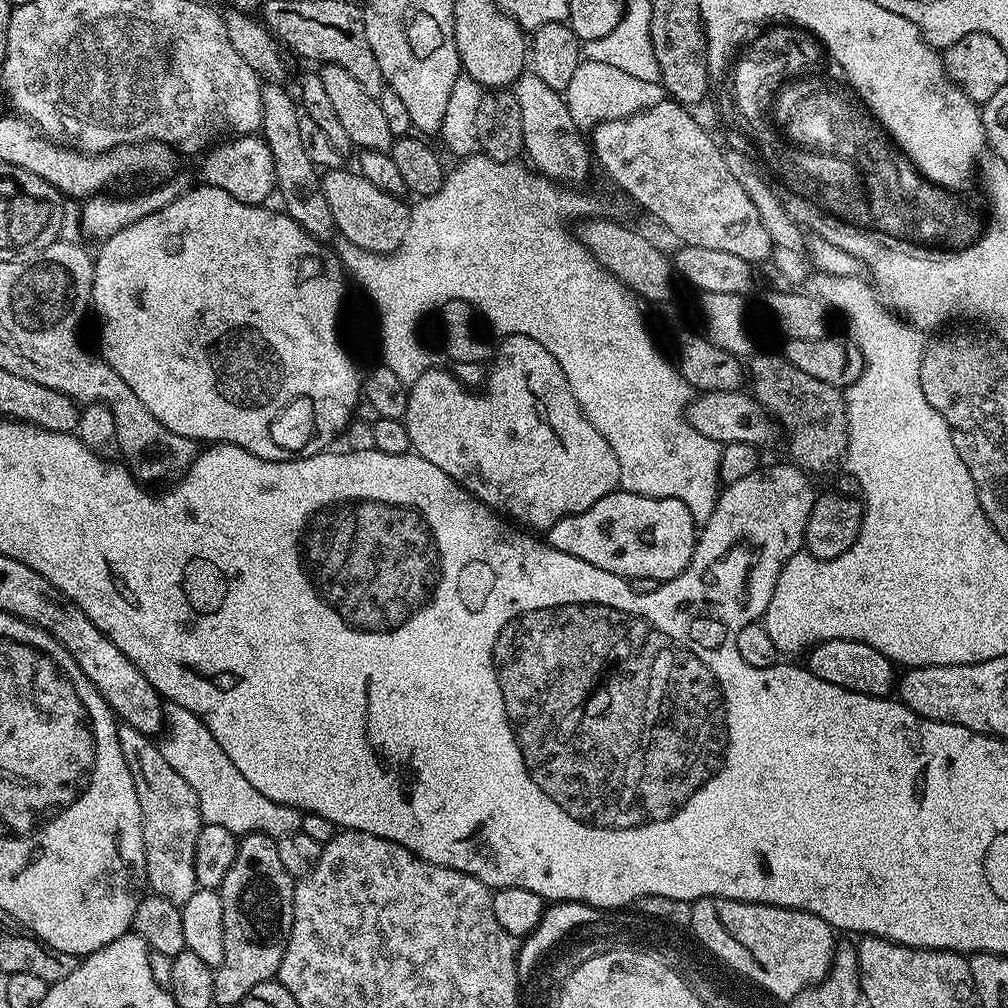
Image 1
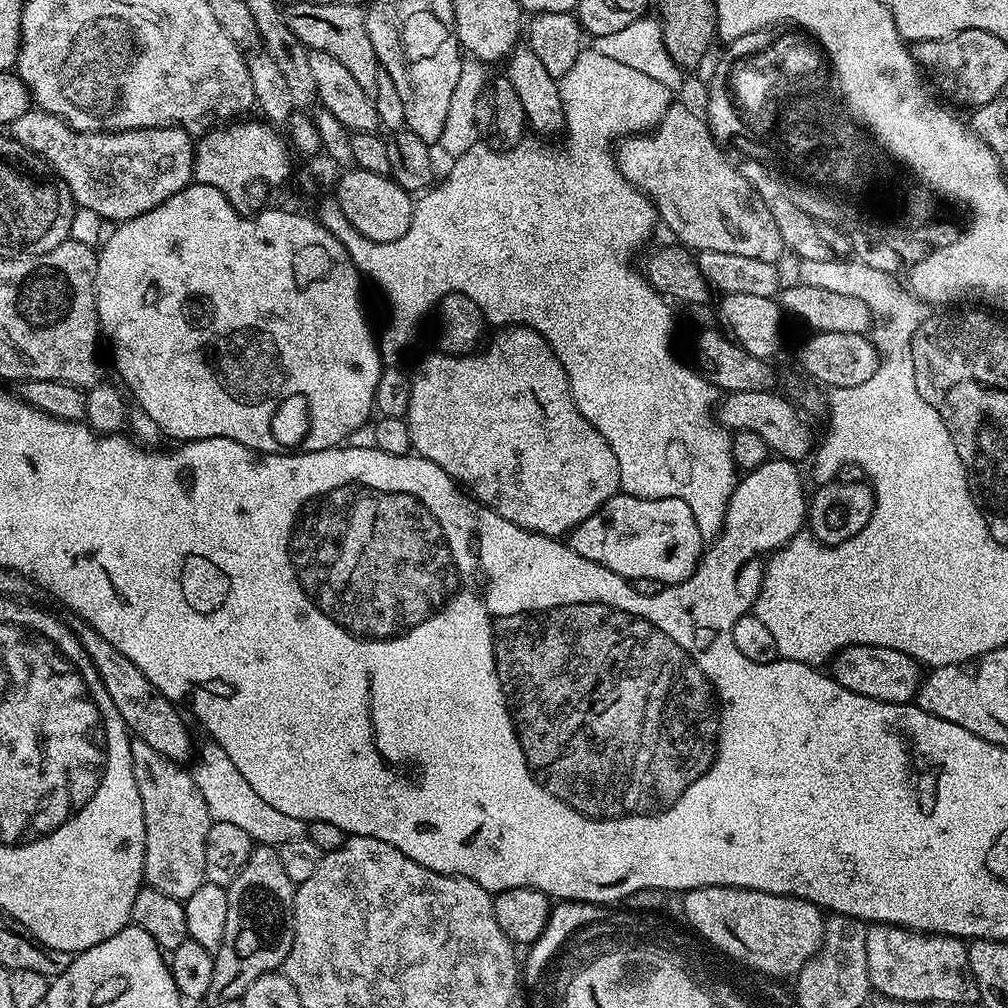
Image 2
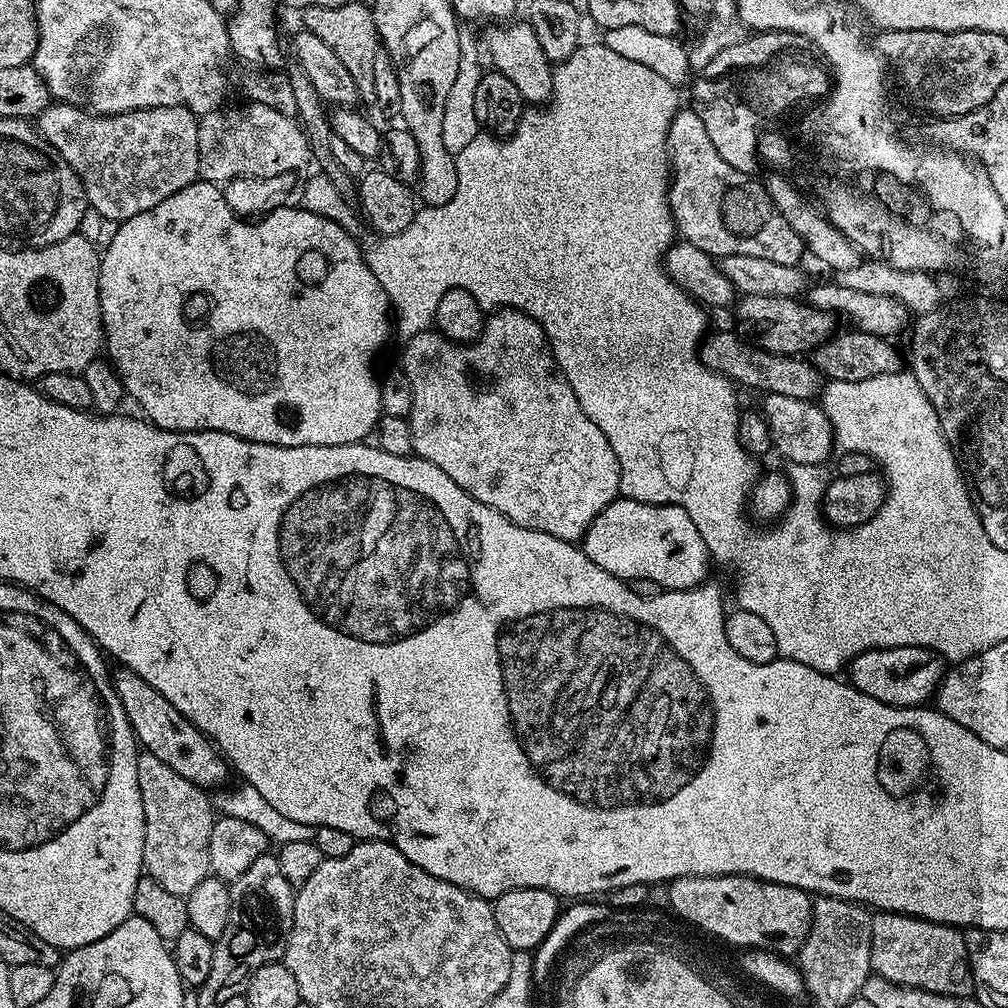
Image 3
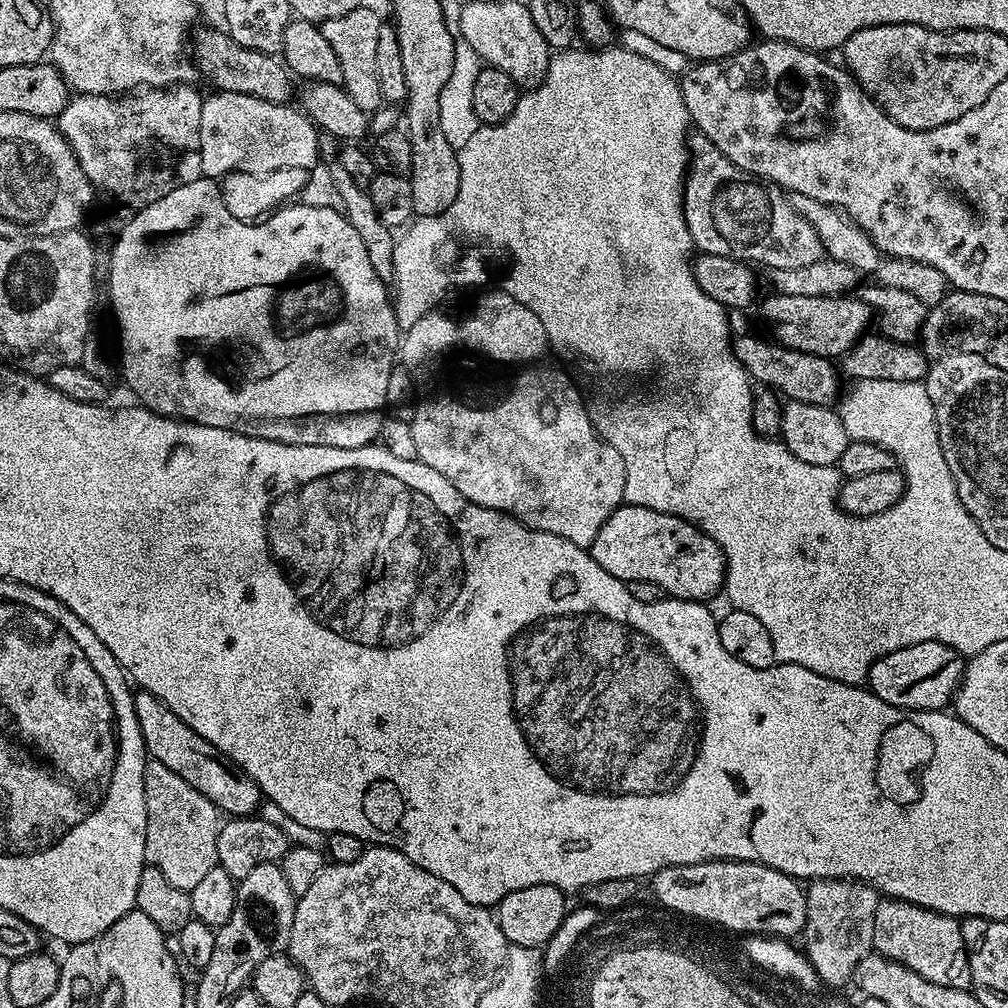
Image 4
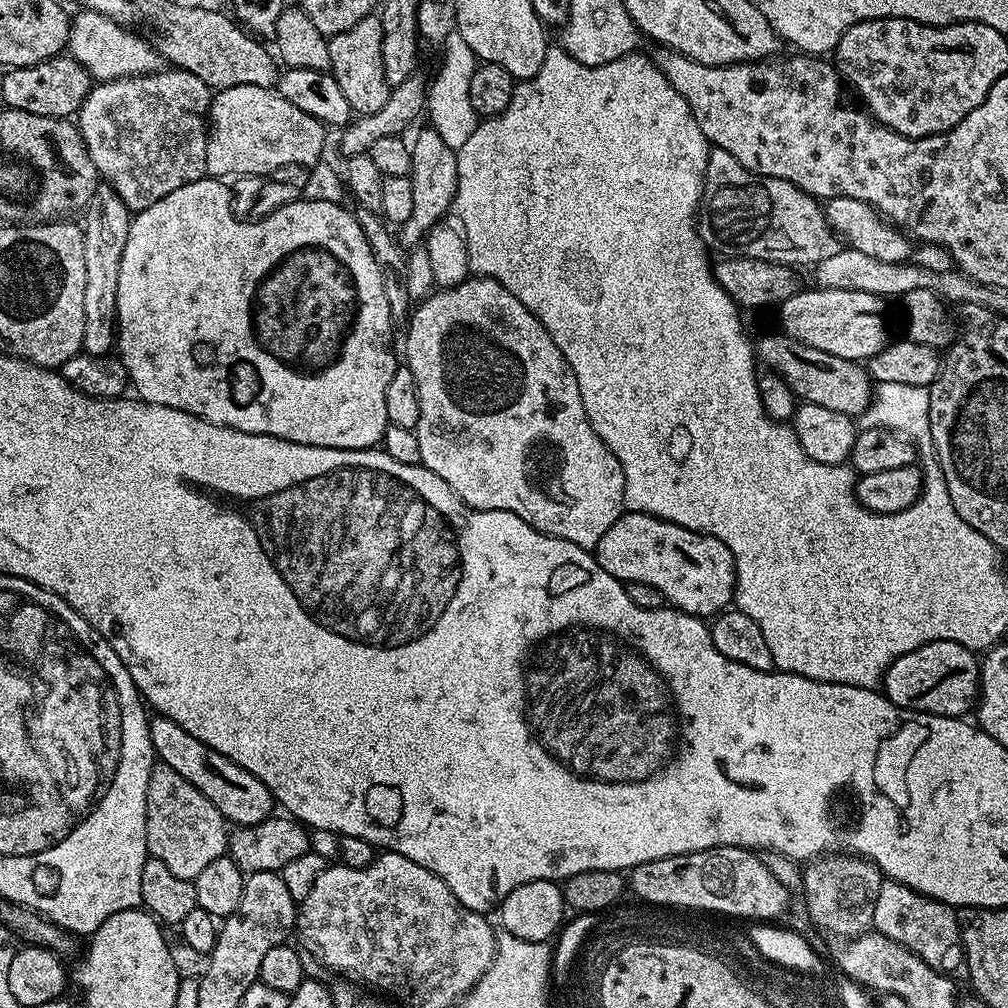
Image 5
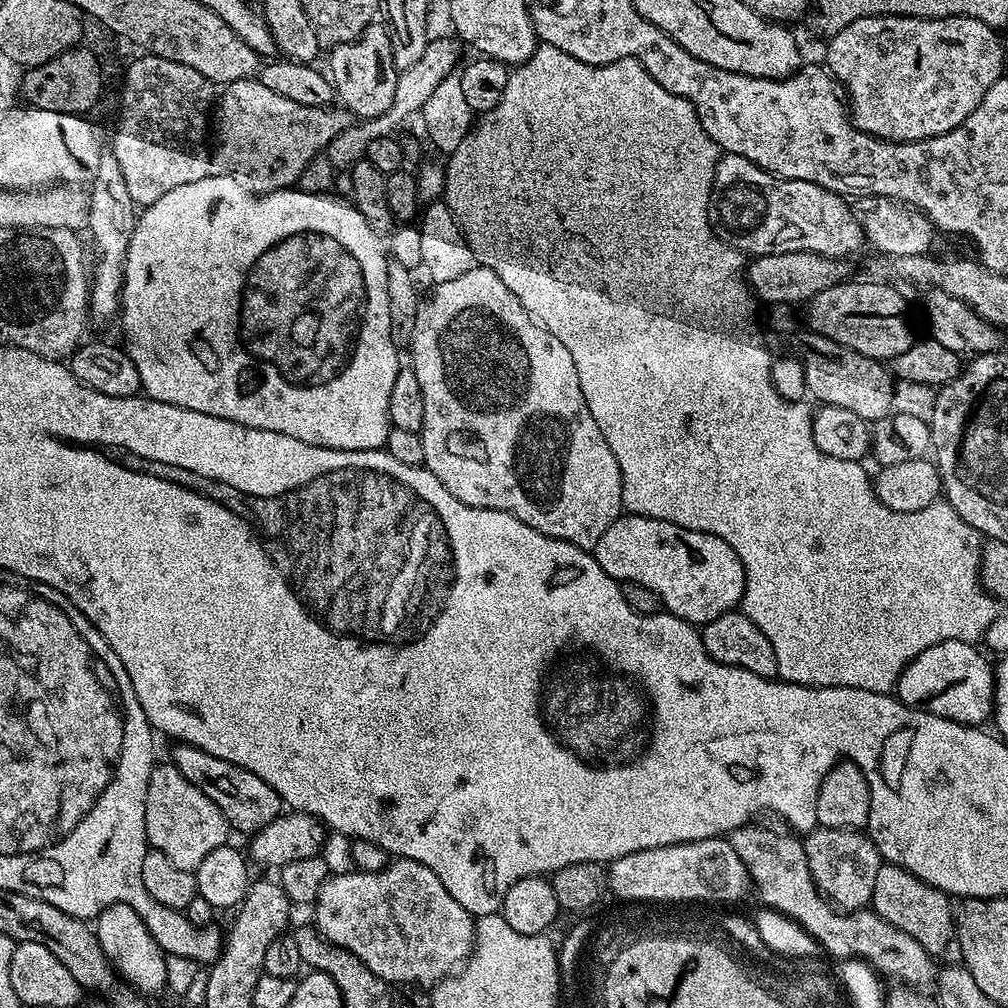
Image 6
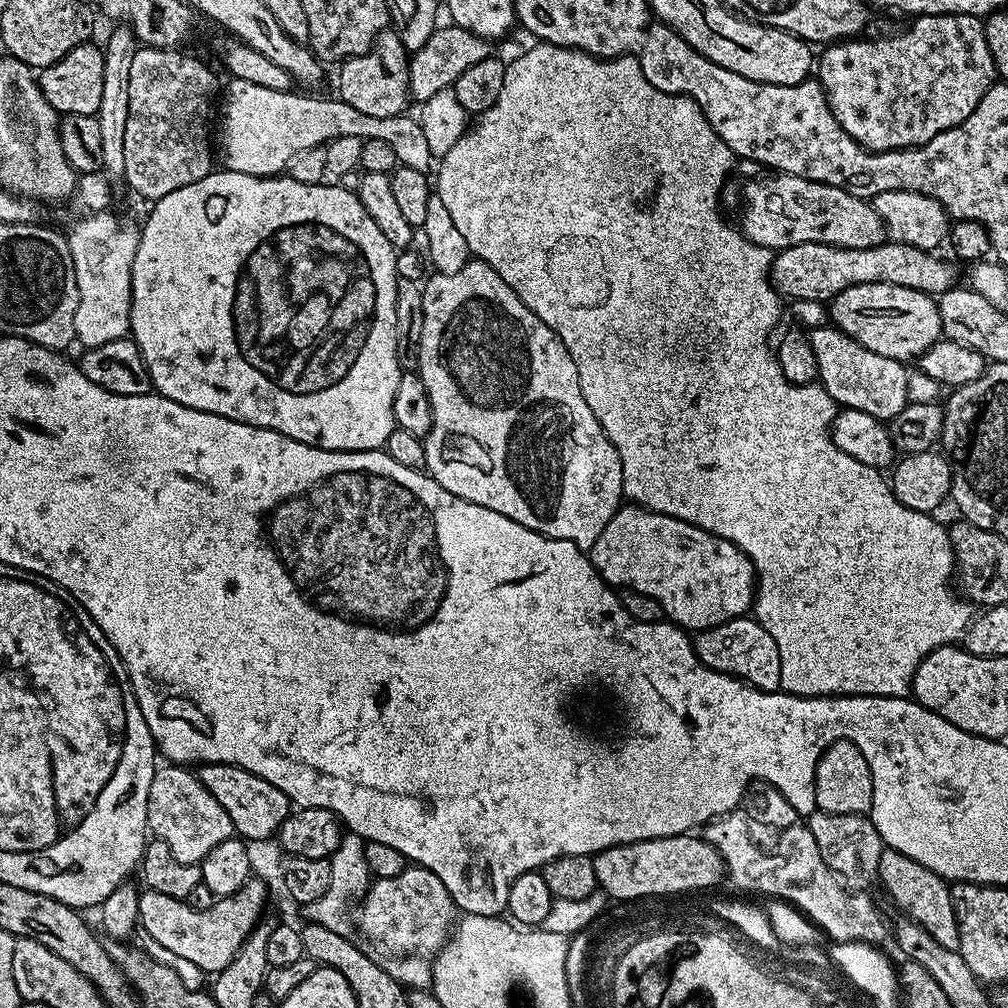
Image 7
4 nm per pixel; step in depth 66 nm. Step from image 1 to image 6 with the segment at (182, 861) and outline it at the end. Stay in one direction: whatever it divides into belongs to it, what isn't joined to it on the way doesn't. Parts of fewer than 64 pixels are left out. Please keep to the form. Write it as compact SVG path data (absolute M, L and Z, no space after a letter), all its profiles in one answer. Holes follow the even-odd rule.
M170 762L157 763L152 769L146 786L146 838L155 851L166 854L178 870L195 872L196 868L210 854L210 850L218 850L218 846L229 843L230 825L228 819Z

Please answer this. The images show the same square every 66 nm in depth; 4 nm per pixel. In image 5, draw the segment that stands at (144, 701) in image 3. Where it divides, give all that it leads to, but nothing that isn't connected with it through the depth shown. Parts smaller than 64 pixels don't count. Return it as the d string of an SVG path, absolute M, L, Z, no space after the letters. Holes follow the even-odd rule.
M157 715L149 723L148 729L155 759L159 763L170 766L170 770L182 774L182 778L186 778L186 782L190 782L194 790L206 794L206 798L214 802L214 806L223 814L229 825L241 828L254 826L273 815L274 801L271 790L261 780L254 778L250 770L218 754L218 750L198 742L194 734L186 734L186 730L182 730L182 726L178 726L178 722L170 718Z

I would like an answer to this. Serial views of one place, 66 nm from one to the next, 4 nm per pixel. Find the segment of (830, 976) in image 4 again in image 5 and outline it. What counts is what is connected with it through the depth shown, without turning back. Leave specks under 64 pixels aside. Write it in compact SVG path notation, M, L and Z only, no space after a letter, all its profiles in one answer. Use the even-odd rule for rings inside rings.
M825 854L809 863L802 872L802 893L808 916L824 932L851 938L872 928L874 902L886 877L870 860L855 854Z

